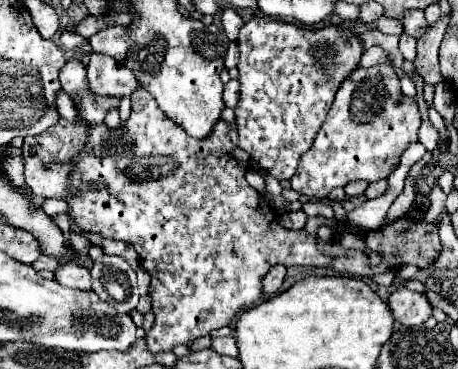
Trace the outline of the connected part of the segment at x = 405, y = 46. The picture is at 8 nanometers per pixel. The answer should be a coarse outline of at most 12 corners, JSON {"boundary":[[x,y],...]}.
{"boundary":[[405,32],[399,38],[399,50],[405,60],[415,60],[415,38]]}

